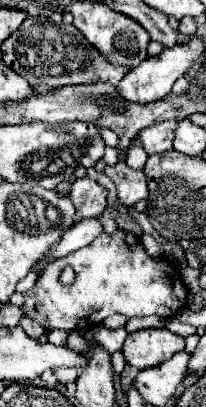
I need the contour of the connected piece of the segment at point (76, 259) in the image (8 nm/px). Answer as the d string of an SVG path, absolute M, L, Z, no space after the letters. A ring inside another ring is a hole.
M117 230L113 236L103 234L89 246L51 262L37 284L25 294L21 310L23 316L35 320L45 330L75 330L91 328L101 324L105 318L123 312L133 312L123 314L127 318L149 314L171 318L183 306L187 306L187 290L179 278L177 268L173 268L165 258L147 256L135 234ZM67 264L71 264L77 274L71 286L63 286L59 282L59 272Z

